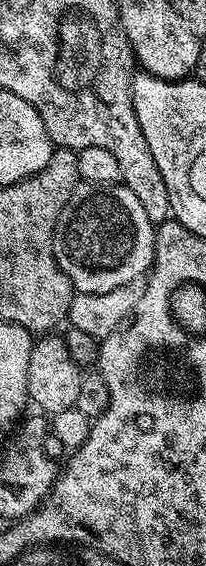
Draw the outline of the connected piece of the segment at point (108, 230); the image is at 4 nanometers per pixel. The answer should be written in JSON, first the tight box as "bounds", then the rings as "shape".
{"bounds":[54,183,156,296],"shape":[[[79,183],[68,198],[54,231],[54,257],[70,280],[75,293],[86,292],[89,296],[102,296],[108,290],[116,290],[116,286],[124,286],[124,282],[132,282],[132,278],[146,276],[154,262],[154,242],[156,226],[144,214],[144,206],[140,206],[136,194],[121,183],[88,184]]]}

